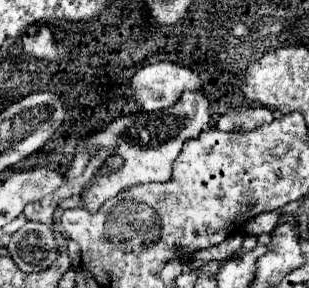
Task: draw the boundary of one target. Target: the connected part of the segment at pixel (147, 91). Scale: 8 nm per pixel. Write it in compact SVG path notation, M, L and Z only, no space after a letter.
M172 62L150 64L140 68L132 78L134 100L148 112L174 106L184 90L198 92L202 90L202 82L196 72Z

